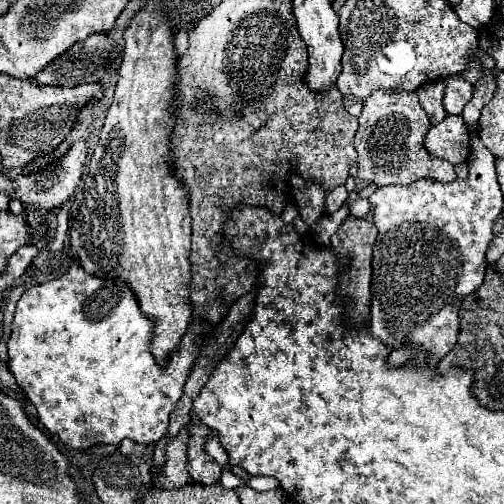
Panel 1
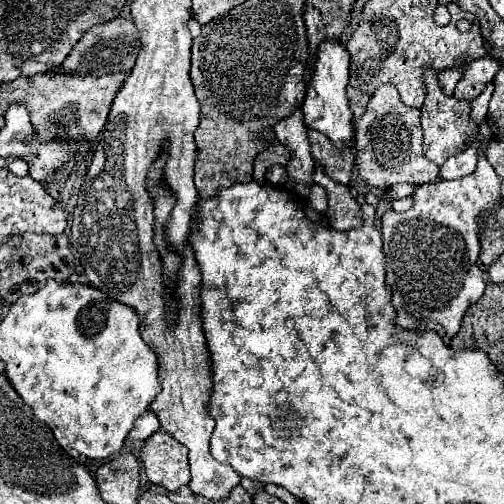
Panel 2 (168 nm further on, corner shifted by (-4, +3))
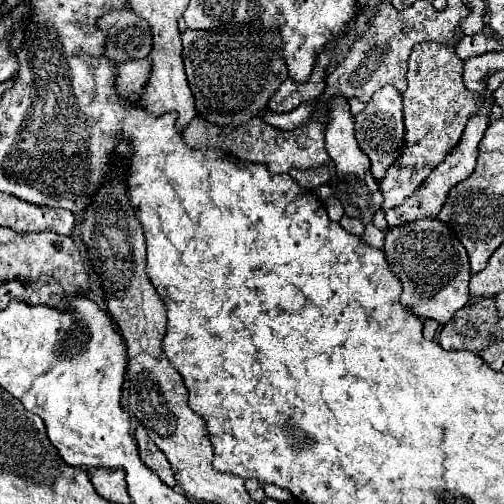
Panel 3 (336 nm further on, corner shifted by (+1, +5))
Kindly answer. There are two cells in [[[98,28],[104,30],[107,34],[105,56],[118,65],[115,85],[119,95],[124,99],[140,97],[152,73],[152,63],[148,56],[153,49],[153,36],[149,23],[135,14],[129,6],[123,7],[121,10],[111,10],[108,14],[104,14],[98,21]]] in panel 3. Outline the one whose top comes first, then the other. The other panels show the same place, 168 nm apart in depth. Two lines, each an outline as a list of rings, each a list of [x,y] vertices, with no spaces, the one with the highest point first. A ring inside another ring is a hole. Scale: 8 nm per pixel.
[[[129,7],[111,10],[98,21],[107,34],[105,56],[121,65],[129,60],[148,58],[153,49],[153,36],[147,20]]]
[[[151,59],[129,60],[118,65],[116,90],[124,99],[138,98],[144,92],[152,73]]]

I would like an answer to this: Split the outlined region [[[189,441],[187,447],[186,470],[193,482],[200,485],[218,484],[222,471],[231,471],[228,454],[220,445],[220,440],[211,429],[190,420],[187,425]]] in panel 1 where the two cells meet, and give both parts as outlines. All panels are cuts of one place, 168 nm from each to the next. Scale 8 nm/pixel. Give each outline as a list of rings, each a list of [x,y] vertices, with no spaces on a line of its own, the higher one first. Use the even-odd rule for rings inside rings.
[[[190,420],[187,430],[189,441],[186,470],[188,470],[190,477],[192,477],[193,482],[200,483],[200,485],[218,484],[223,469],[204,450],[204,444],[211,433],[211,429],[204,424]]]
[[[213,432],[208,435],[208,439],[204,444],[204,450],[212,459],[214,459],[214,461],[216,461],[216,463],[218,463],[218,465],[220,465],[220,468],[223,469],[223,471],[232,472],[233,466],[229,465],[228,454],[226,454],[222,445],[220,445],[220,440]]]

